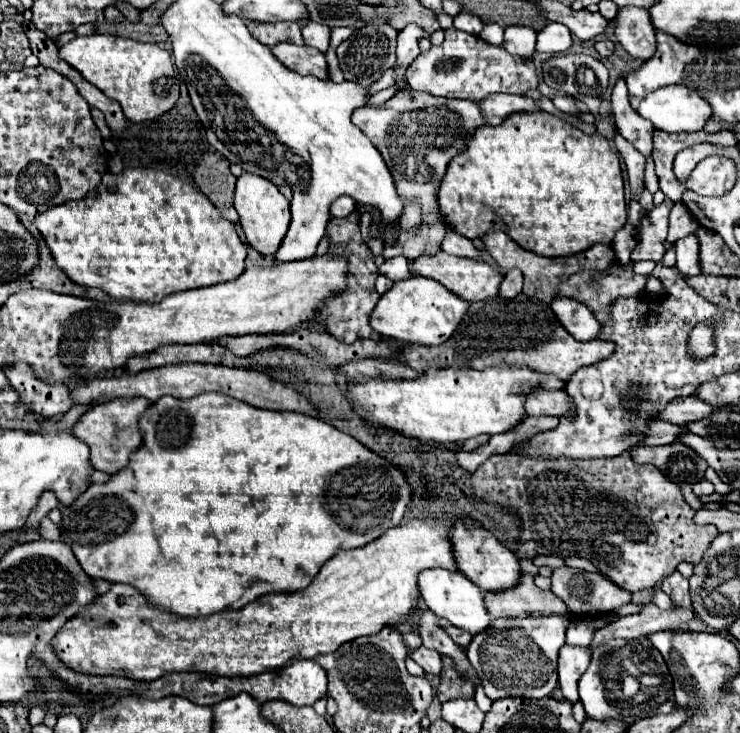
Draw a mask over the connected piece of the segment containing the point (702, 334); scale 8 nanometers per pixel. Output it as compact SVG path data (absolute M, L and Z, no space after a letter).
M697 325L693 329L693 335L689 337L689 351L693 351L695 357L705 357L713 353L713 331L709 325Z

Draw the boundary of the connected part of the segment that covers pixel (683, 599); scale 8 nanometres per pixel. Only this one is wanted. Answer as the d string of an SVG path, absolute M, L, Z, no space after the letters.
M671 573L669 577L665 577L661 581L661 589L673 599L673 603L681 605L681 607L689 607L691 605L691 593L689 593L689 581L679 573Z

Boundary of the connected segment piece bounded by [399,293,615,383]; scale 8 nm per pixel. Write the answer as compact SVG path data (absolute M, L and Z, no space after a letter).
M519 293L513 299L493 297L479 303L471 303L465 319L453 333L449 341L437 347L425 345L405 345L405 355L399 355L401 361L409 363L415 371L421 367L497 367L497 365L517 365L529 367L531 371L555 375L565 383L573 377L573 373L581 367L597 365L609 359L615 353L613 341L575 341L567 329L559 323L551 307L539 299L527 297Z

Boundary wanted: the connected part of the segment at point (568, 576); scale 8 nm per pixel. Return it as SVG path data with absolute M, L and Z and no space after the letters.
M561 567L553 571L551 577L553 585L551 591L565 601L567 609L575 615L587 615L587 617L595 617L595 615L603 615L603 613L611 613L623 605L627 605L631 601L631 593L617 587L615 583L611 583L609 579L601 577L599 573L587 573L581 569L573 569L573 567Z

